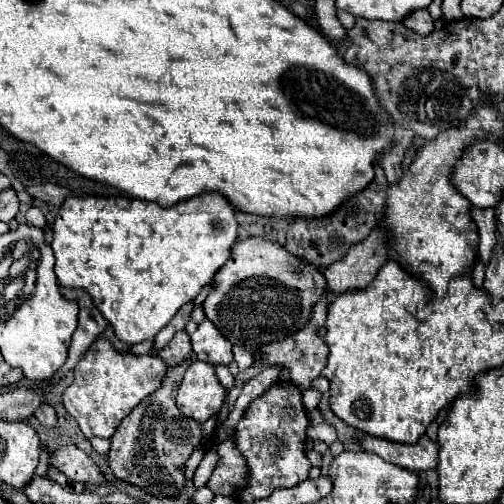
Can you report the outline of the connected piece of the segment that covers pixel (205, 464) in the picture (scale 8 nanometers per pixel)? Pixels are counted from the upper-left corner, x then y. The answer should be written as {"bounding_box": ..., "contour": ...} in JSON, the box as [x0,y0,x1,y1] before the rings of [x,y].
{"bounding_box":[192,451,218,489],"contour":[[[208,451],[208,453],[204,455],[202,463],[198,465],[194,477],[192,477],[192,483],[194,483],[196,489],[206,487],[206,483],[208,483],[208,479],[210,479],[212,471],[214,471],[214,467],[216,467],[216,463],[218,463],[218,455],[216,455],[216,451]]]}

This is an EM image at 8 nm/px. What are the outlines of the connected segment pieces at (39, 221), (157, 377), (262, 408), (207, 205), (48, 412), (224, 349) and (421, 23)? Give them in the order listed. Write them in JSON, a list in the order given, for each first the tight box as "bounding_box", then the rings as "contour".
[{"bounding_box":[26,206,46,227],"contour":[[[32,206],[26,213],[27,223],[36,227],[44,227],[46,224],[45,215],[40,208]]]},{"bounding_box":[64,337,166,439],"contour":[[[98,337],[88,353],[74,369],[74,383],[64,391],[64,407],[78,421],[80,431],[90,437],[110,439],[122,419],[136,407],[144,397],[154,393],[166,373],[166,363],[158,355],[134,355],[130,351],[116,351],[114,345]]]},{"bounding_box":[234,381,312,503],"contour":[[[290,381],[274,383],[268,391],[264,391],[258,399],[254,399],[248,405],[248,409],[246,409],[242,421],[236,425],[236,433],[234,433],[236,449],[246,459],[246,471],[248,471],[244,489],[236,489],[236,495],[234,495],[238,503],[254,503],[256,499],[266,499],[278,489],[294,487],[300,481],[308,479],[308,471],[312,467],[312,463],[306,457],[306,447],[304,447],[308,427],[310,427],[310,421],[308,421],[308,411],[302,403],[302,391]]]},{"bounding_box":[54,193,236,343],"contour":[[[202,193],[168,209],[124,195],[68,197],[54,221],[54,273],[62,287],[80,287],[92,295],[94,305],[110,321],[120,341],[140,343],[152,339],[182,305],[192,301],[214,279],[216,271],[230,259],[236,241],[236,209],[222,193]]]},{"bounding_box":[34,403,58,427],"contour":[[[44,403],[42,407],[38,407],[38,411],[34,413],[34,417],[36,417],[44,427],[54,427],[54,425],[56,425],[56,419],[58,419],[54,407],[48,405],[48,403]]]},{"bounding_box":[192,319,232,365],"contour":[[[208,319],[198,325],[198,329],[192,333],[192,349],[200,361],[206,363],[224,363],[228,365],[232,361],[232,345],[228,339],[222,337],[222,333],[210,323]]]},{"bounding_box":[402,9,434,35],"contour":[[[416,9],[408,17],[402,19],[402,25],[420,35],[428,35],[434,29],[434,19],[430,17],[430,13],[426,9]]]}]

